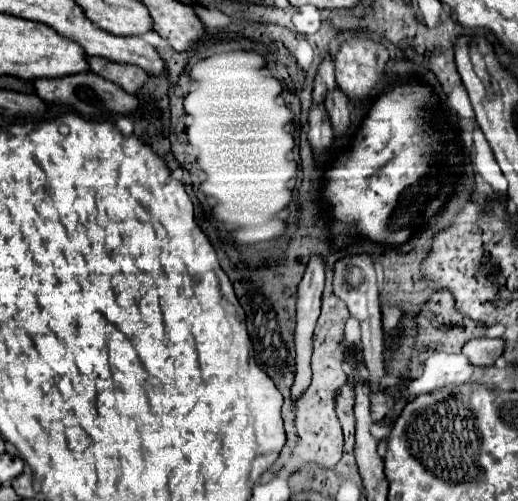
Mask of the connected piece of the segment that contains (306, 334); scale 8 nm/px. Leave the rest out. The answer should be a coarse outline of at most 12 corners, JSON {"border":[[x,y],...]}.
{"border":[[312,255],[298,287],[296,379],[310,385],[312,331],[320,315],[324,257]]}

